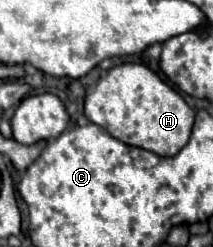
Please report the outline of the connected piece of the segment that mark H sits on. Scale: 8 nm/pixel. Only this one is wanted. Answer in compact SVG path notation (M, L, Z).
M121 64L99 78L93 92L85 98L85 116L89 122L105 128L127 146L143 148L159 156L175 156L189 140L195 112L179 92L165 84L143 64Z

